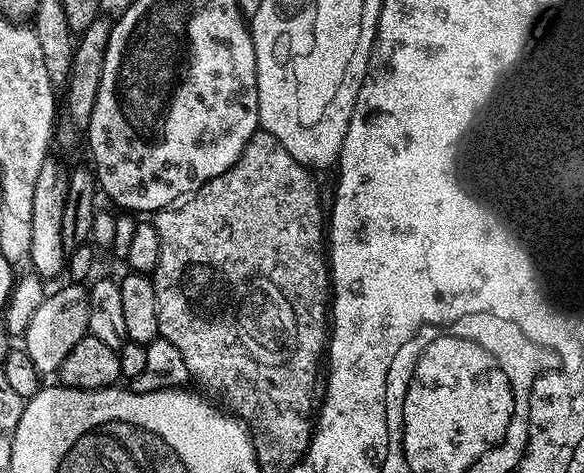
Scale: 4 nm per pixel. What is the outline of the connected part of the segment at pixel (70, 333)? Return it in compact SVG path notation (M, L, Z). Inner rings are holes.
M68 282L64 291L44 294L37 313L29 321L29 329L21 337L22 350L27 352L29 361L38 369L40 376L54 376L59 370L61 361L69 357L73 345L89 334L89 297L88 288L82 282Z

